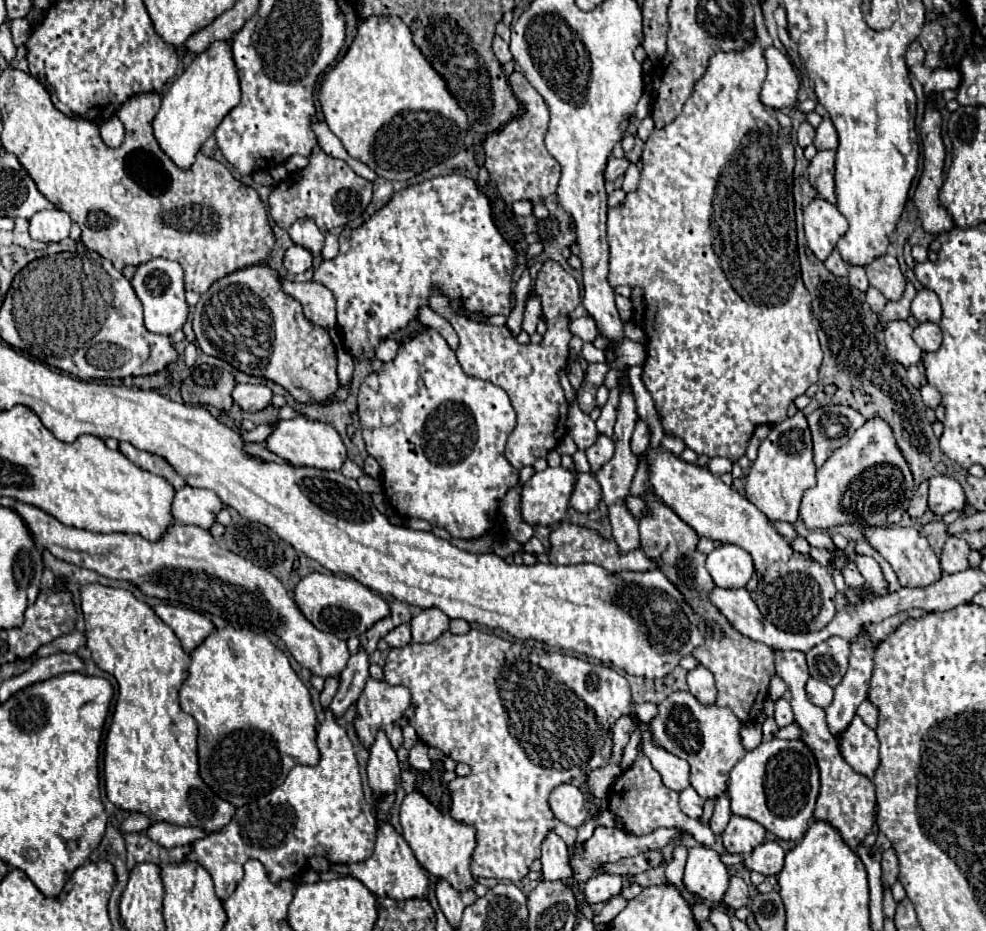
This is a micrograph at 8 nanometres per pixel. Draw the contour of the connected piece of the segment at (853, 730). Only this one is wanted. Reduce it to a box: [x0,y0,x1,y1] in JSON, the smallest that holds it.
[839,714,879,778]

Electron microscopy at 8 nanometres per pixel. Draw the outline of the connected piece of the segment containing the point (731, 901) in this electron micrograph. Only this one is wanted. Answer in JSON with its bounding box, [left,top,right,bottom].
[725,876,751,910]

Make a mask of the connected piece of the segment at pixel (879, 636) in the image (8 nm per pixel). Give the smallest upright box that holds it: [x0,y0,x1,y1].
[869,608,926,642]

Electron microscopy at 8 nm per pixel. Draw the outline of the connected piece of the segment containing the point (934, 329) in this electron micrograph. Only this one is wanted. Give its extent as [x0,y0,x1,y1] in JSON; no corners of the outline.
[913,322,941,352]

